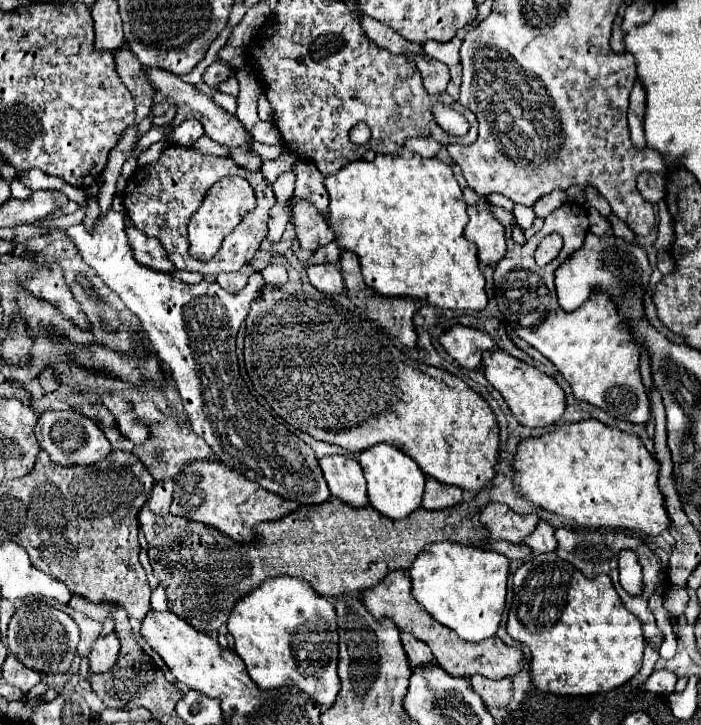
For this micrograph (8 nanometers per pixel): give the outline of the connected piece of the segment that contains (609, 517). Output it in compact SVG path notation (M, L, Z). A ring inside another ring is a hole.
M580 420L544 432L538 438L520 438L514 460L514 490L534 506L572 518L588 528L628 528L658 536L668 528L668 512L658 490L658 464L642 446L640 438L628 432L612 430L598 420Z

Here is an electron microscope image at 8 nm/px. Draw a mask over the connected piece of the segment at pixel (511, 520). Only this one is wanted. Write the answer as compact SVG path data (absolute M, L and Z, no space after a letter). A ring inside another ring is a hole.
M488 504L482 510L480 520L484 520L492 540L506 540L512 544L522 544L538 524L538 518L534 514L520 516L502 504Z

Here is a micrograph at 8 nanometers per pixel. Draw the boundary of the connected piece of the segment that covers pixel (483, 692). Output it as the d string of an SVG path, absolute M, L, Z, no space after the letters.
M480 674L470 676L472 690L480 694L484 704L488 708L504 708L512 700L512 678L500 678L500 680L490 680Z

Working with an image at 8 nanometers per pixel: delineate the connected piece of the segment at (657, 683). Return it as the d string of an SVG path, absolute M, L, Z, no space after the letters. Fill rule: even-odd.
M656 670L652 672L652 676L642 684L642 690L652 692L652 694L670 694L674 692L674 684L676 684L676 674L670 670Z

